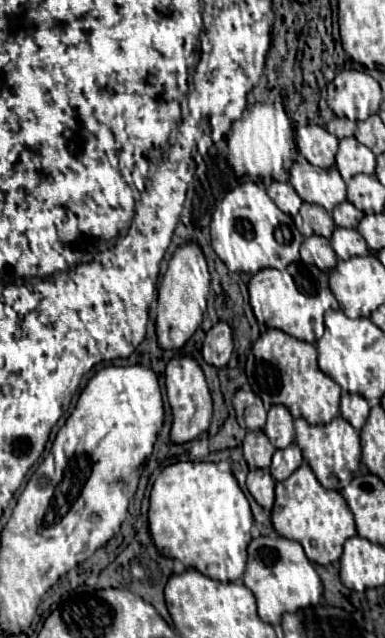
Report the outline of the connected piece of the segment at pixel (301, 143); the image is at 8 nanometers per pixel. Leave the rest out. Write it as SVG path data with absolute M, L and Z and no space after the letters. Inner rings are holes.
M317 124L303 126L303 128L297 130L295 142L297 142L299 152L313 166L319 166L319 168L335 166L335 156L337 156L339 140L333 134L329 134L325 128L321 128Z

